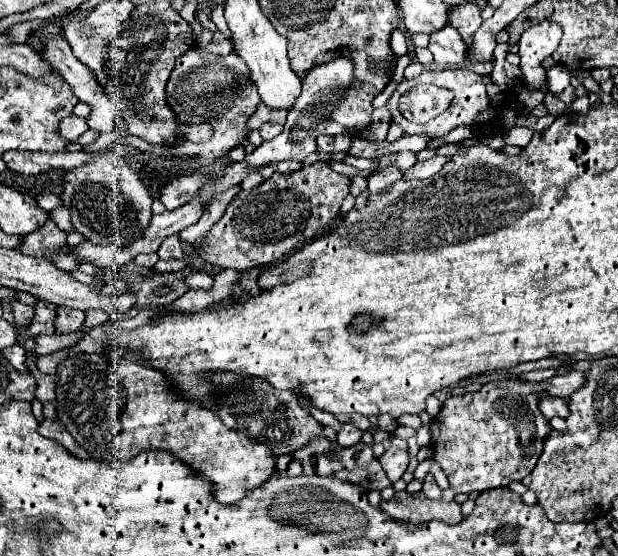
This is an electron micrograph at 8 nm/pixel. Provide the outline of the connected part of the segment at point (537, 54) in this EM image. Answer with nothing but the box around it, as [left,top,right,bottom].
[519,19,561,91]

